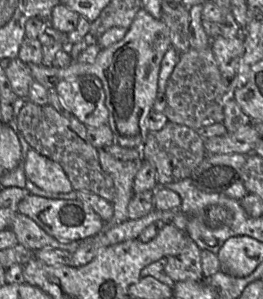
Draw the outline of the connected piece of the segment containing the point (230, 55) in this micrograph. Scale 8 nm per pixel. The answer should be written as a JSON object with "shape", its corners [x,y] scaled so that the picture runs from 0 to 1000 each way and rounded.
{"shape":[[[844,117],[802,130],[802,161],[829,227],[844,254],[878,271],[932,177],[924,130],[856,127]]]}

